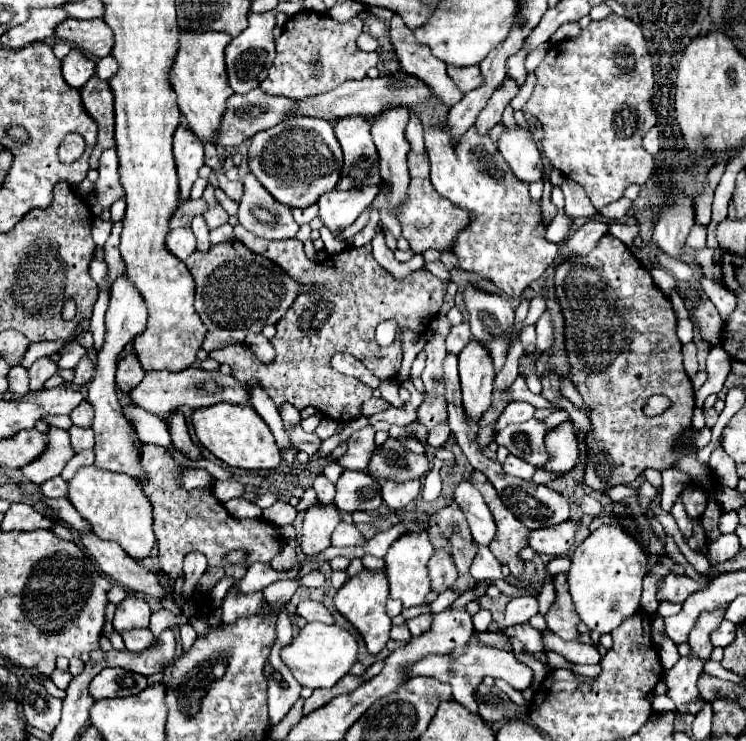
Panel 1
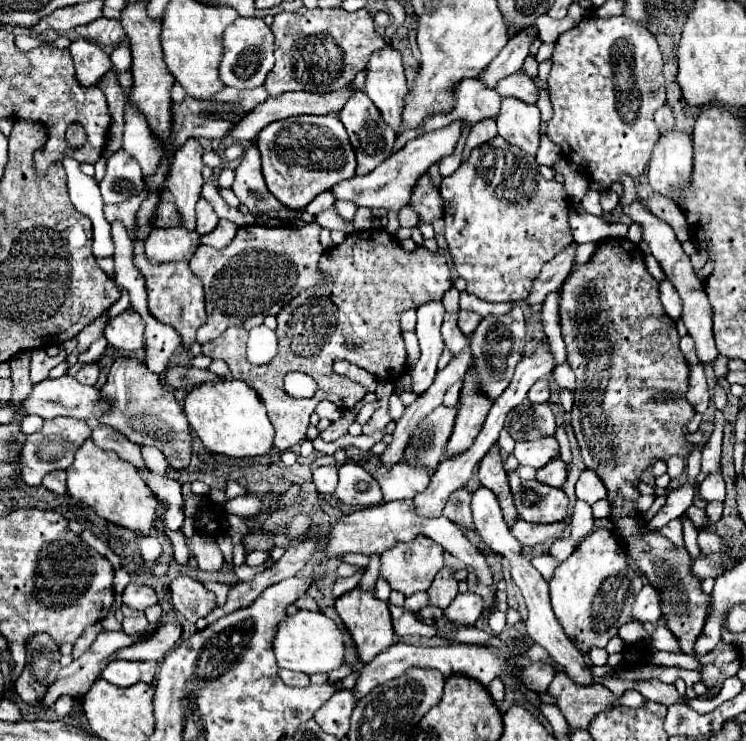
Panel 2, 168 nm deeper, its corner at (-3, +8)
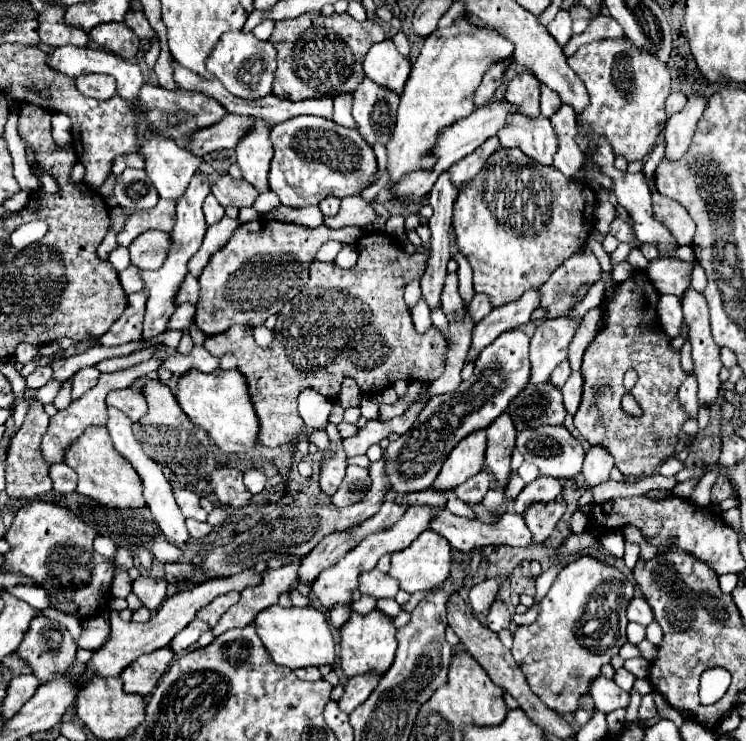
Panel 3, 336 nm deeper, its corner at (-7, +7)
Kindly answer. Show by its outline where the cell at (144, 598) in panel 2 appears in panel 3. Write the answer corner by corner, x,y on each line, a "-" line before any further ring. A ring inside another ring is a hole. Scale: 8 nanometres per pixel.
140,576
132,582
132,592
150,610
158,610
158,606
164,602
166,588
168,588
166,580
154,580
154,578
144,578
144,576

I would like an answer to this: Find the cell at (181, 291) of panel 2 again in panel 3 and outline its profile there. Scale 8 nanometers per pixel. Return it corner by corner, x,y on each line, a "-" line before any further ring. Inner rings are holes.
186,274
182,286
178,288
178,298
174,298
176,306
180,304
192,304
192,306
198,306
198,298
200,298
200,286
198,286
198,280
192,276
192,274

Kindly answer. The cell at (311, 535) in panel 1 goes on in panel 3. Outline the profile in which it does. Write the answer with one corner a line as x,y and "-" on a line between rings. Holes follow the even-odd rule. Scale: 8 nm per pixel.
296,556
290,564
284,564
276,570
264,570
262,582
240,592
240,600
218,620
218,624
212,628
212,634
220,636
230,628
242,628
254,622
258,612
276,604
278,596
288,592
298,582
298,566
300,558

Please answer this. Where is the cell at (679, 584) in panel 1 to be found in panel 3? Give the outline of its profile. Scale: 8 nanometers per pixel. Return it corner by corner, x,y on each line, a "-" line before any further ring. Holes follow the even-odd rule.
636,596
630,606
628,606
628,620
630,622
638,622
642,626
648,626
652,620
654,620
654,614
646,602
646,598
642,596

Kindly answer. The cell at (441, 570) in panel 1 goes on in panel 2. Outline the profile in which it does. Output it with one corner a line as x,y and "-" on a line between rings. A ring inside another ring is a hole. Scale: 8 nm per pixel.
444,567
442,573
438,573
438,577
434,579
434,583
428,589
430,605
434,605
438,609
446,609
452,603
452,599
458,593
458,581
454,579
452,573
454,571
450,567

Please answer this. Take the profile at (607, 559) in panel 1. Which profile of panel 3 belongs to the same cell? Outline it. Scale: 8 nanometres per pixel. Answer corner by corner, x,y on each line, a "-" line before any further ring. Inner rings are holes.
580,556
578,560
564,566
554,580
552,588
540,604
540,614
534,624
518,626
514,632
512,656
518,668
524,672
532,692
556,712
574,712
578,708
578,698
588,692
588,682
600,676
600,668
618,654
620,646
626,642
626,606
634,598
634,584
614,566
600,562
594,556

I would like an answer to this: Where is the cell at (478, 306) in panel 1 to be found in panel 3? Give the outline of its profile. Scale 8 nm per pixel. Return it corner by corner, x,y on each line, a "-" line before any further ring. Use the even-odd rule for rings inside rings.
518,328
500,334
496,342
482,350
474,364
474,374
458,386
458,392
432,398
418,414
414,426
398,440
390,442
384,450
388,462
386,476
396,492
418,492
430,488
452,448
470,432
486,428
496,420
508,408
510,400
526,388
530,376
528,342
530,338

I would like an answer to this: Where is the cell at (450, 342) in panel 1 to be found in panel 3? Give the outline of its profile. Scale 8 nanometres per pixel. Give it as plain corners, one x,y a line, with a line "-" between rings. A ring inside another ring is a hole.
476,294
472,298
472,302
468,304
468,314
470,314
472,322
480,322
484,316
490,314
490,310
492,310
492,304
486,294

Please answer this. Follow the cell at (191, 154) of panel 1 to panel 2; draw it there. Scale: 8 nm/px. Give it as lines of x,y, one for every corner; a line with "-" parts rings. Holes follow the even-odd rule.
190,139
176,153
164,181
164,187
168,187
176,199
180,227
188,231
196,229
196,201
200,199
200,189
204,185
202,167
202,147
196,139

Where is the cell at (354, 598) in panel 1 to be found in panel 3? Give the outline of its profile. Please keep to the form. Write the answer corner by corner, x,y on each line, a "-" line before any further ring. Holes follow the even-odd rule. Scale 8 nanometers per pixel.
374,608
368,614
350,612
348,622
340,630
340,658
346,676
352,678
364,672
384,674
394,660
394,652
396,652
396,626
384,612
380,612
378,608

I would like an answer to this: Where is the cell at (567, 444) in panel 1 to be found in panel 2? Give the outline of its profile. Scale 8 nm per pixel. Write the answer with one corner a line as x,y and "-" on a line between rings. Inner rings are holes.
562,459
558,461
550,461
550,465
544,465
542,469
536,471
536,481
544,483
544,485
550,485
550,487
562,487
564,481
566,481
566,465

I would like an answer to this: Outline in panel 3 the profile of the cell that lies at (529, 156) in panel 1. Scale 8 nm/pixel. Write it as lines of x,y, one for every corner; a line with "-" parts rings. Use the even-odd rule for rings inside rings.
522,72
514,76
506,90
506,100
514,104
522,116
528,118
540,116
538,96
540,96
540,82
530,72

